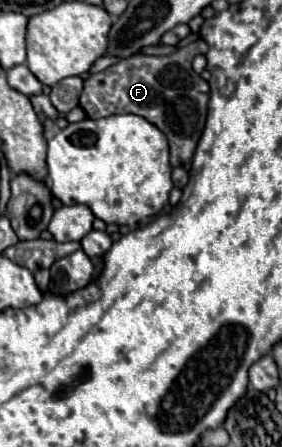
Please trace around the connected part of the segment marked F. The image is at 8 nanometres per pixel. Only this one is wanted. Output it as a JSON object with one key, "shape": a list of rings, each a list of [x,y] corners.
{"shape":[[[198,39],[198,41],[188,43],[182,49],[174,51],[172,55],[158,55],[158,57],[132,55],[128,59],[122,59],[120,63],[104,69],[100,73],[94,73],[90,79],[84,81],[84,91],[80,95],[80,107],[86,111],[86,115],[90,119],[102,119],[102,117],[116,115],[116,113],[134,113],[134,115],[148,119],[152,125],[156,125],[166,135],[166,139],[170,143],[170,165],[172,167],[188,165],[192,161],[196,143],[204,129],[206,105],[208,105],[208,97],[210,97],[208,83],[192,71],[192,59],[198,53],[206,53],[206,51],[208,51],[208,45],[202,39]]]}

